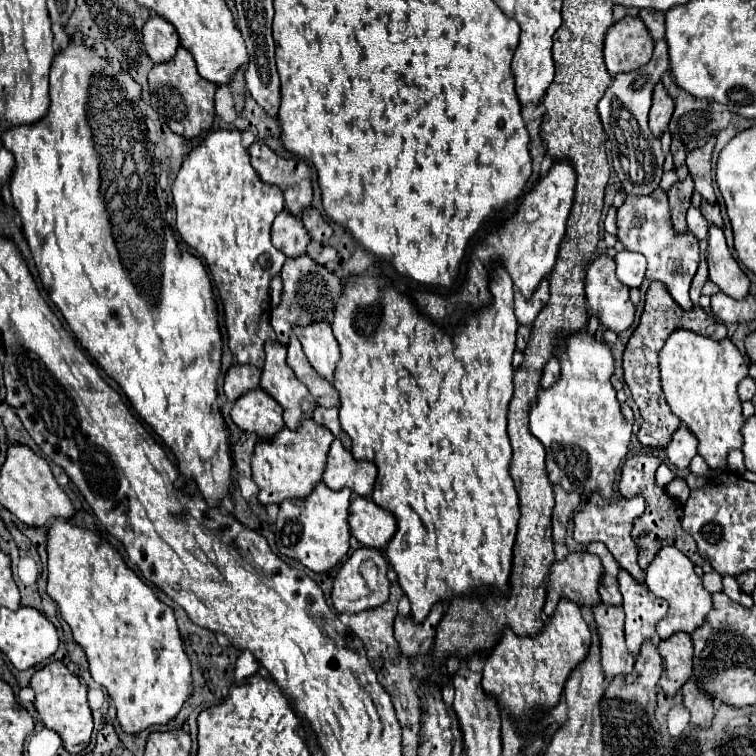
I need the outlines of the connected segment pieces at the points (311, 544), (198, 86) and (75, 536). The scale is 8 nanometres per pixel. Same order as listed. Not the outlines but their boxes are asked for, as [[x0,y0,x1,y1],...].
[[276,482,352,572],[148,46,216,140],[48,518,192,734]]

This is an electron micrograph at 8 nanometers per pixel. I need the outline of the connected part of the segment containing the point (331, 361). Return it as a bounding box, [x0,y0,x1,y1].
[294,322,340,382]

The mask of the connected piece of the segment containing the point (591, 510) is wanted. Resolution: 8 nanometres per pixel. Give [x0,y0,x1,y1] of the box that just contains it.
[574,494,644,582]

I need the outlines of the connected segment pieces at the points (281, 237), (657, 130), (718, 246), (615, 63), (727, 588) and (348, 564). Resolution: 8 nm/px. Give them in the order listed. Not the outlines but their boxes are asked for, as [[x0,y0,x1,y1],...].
[[272,210,310,258],[650,84,674,138],[706,226,750,300],[604,16,654,76],[724,576,754,608],[332,548,390,614]]

